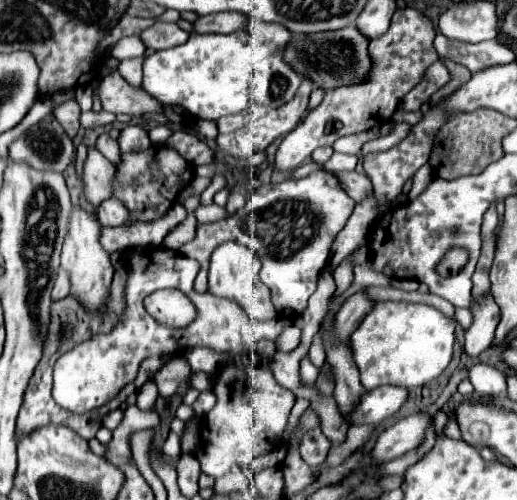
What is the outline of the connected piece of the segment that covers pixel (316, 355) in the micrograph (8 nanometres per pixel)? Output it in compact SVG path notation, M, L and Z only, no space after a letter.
M318 332L309 348L308 356L311 362L319 369L320 372L324 372L324 362L326 354L324 350L322 332Z

